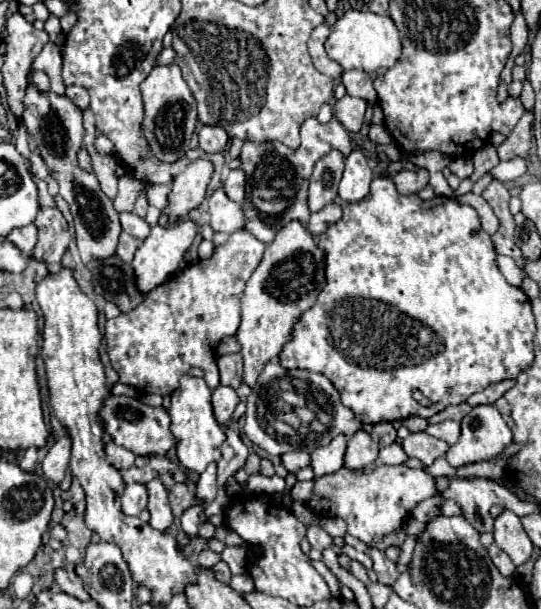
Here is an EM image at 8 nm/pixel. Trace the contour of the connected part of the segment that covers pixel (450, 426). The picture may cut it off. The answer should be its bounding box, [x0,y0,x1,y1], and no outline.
[426,421,460,445]

